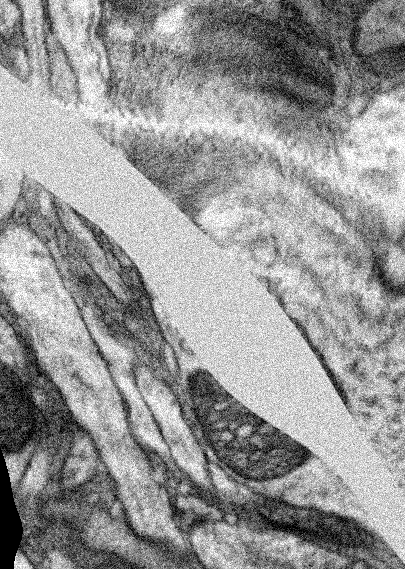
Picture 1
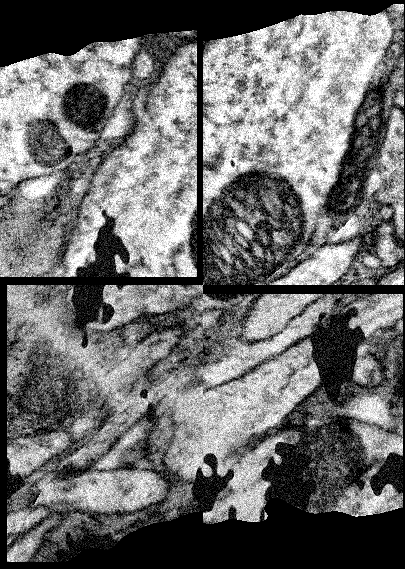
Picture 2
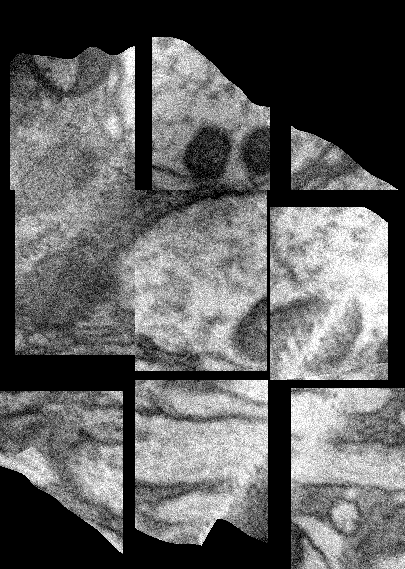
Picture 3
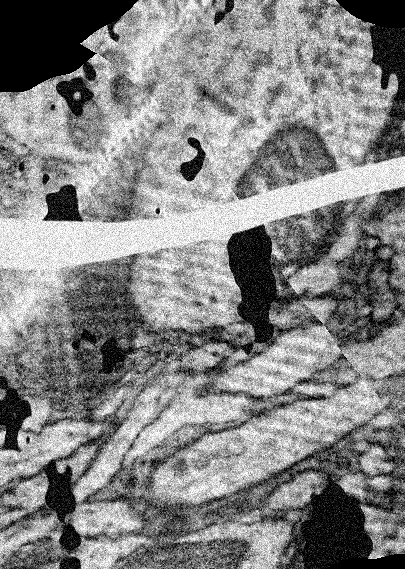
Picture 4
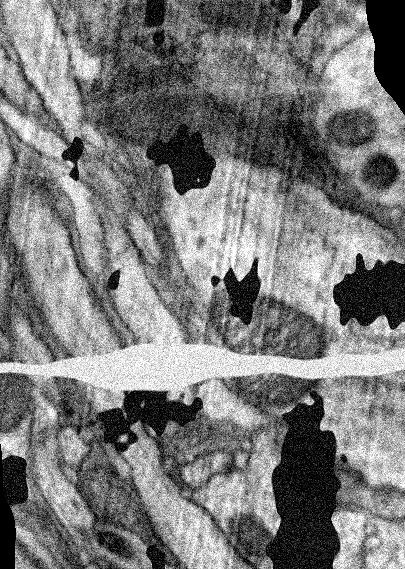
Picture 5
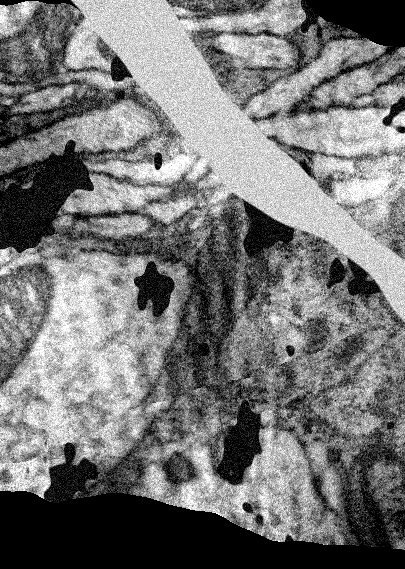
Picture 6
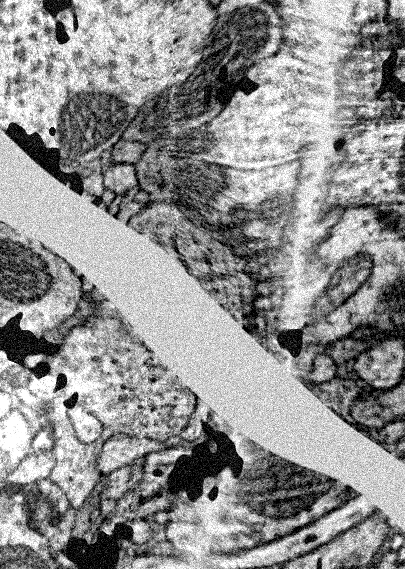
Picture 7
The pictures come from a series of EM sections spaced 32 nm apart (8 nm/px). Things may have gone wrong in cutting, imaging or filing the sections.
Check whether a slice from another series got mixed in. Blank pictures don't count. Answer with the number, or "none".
7

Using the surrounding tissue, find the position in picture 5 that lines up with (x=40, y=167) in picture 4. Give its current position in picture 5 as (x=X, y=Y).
(x=301, y=88)

